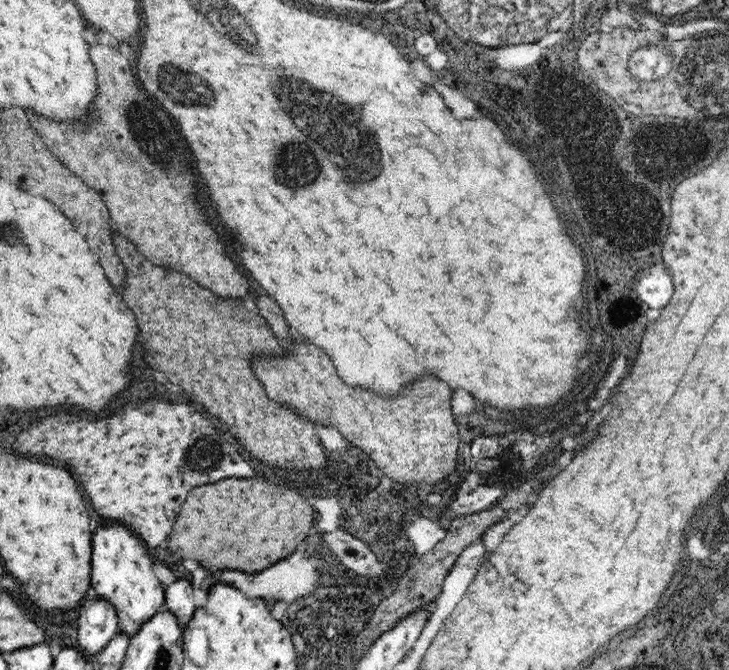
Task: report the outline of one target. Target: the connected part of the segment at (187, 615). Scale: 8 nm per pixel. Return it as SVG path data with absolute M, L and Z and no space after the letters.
M176 580L165 587L165 606L178 617L180 627L185 628L197 609L192 598L192 584L188 580Z

